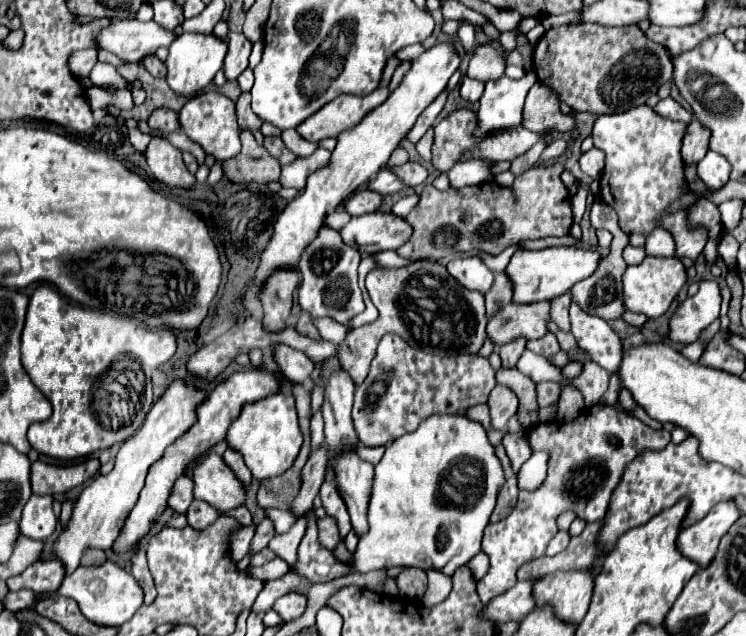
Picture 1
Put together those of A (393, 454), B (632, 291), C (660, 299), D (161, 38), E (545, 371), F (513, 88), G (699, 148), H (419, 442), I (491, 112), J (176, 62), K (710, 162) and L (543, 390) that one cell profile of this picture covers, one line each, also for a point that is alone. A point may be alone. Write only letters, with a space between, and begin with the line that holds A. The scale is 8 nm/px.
A H
B C
D
E
F I
G
J
K
L

